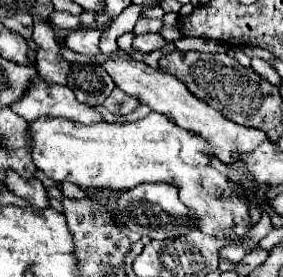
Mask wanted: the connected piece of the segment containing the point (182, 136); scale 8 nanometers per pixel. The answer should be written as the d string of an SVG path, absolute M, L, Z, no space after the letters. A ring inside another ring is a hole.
M150 113L132 123L82 125L62 117L38 117L30 123L32 161L54 181L70 181L80 189L128 191L140 183L168 181L180 189L180 199L198 217L198 229L208 235L234 235L242 241L248 231L248 203L240 201L226 175L210 167L210 145L192 131L180 129L168 117Z

